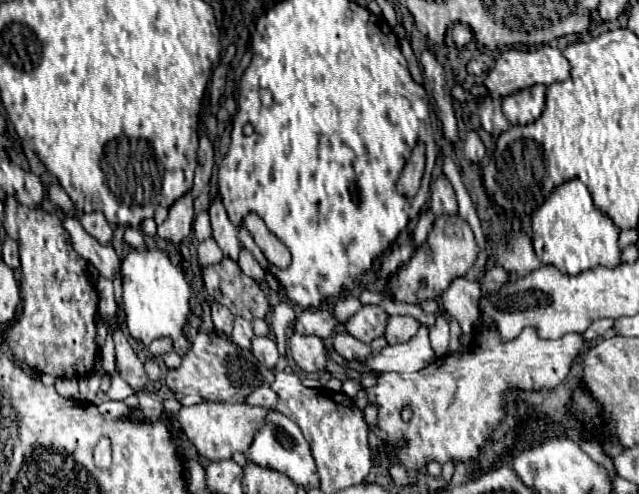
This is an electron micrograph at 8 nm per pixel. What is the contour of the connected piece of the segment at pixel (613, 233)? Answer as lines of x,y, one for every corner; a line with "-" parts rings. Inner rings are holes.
579,179
559,185
551,197
547,197
547,201
533,213
533,227
539,233
539,239
533,241
537,257
545,265
557,267
561,273
579,275
597,265
617,267
621,263
619,229
609,215
595,207
589,189

